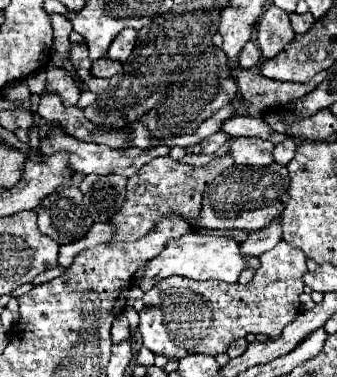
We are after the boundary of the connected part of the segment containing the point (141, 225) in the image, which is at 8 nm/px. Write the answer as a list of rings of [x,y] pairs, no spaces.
[[[231,154],[215,156],[205,166],[181,164],[181,162],[171,160],[169,156],[153,158],[151,162],[143,164],[143,168],[127,180],[125,202],[123,202],[121,210],[117,212],[117,216],[113,216],[113,222],[119,228],[117,228],[117,234],[111,240],[111,244],[141,238],[145,232],[149,232],[155,226],[157,218],[167,216],[167,214],[177,214],[185,220],[197,216],[197,212],[201,210],[201,194],[205,190],[205,184],[209,184],[213,180],[213,176],[217,176],[219,172],[229,168],[231,164],[233,164]]]

